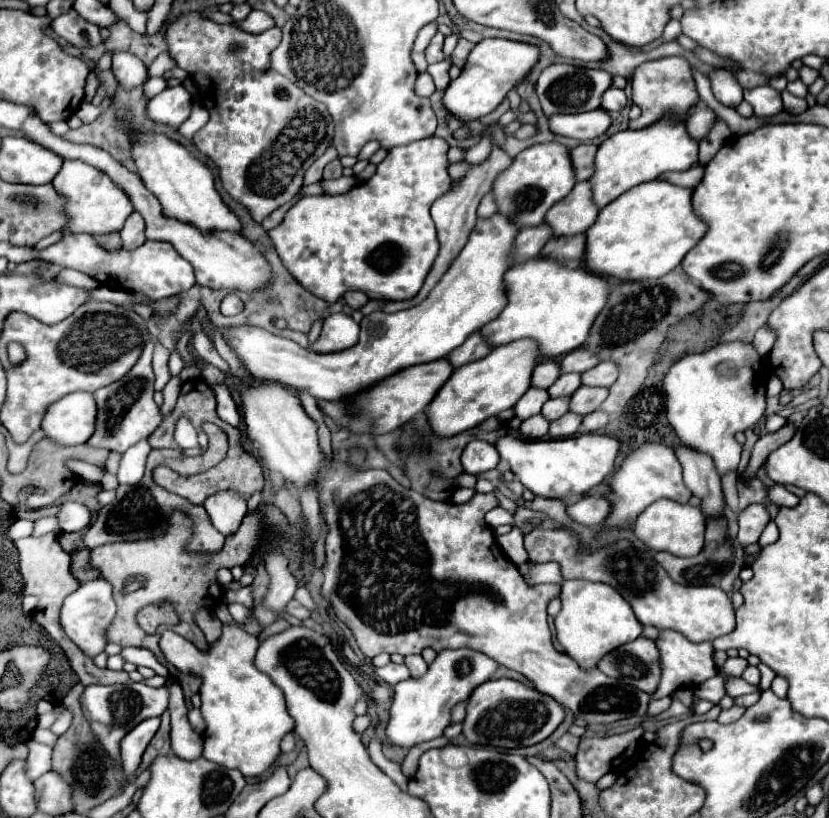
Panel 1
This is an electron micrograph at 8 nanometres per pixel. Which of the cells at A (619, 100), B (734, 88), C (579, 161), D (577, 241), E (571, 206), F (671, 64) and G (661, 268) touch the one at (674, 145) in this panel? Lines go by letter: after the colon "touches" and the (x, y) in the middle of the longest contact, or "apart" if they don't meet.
A: apart
B: apart
C: touches (594, 163)
D: apart
E: touches (593, 194)
F: touches (658, 120)
G: touches (628, 190)

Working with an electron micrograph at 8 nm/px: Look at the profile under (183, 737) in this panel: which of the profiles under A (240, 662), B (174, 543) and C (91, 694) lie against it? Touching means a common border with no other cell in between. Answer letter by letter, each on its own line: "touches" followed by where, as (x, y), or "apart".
A: touches (203, 745)
B: touches (182, 690)
C: touches (168, 697)

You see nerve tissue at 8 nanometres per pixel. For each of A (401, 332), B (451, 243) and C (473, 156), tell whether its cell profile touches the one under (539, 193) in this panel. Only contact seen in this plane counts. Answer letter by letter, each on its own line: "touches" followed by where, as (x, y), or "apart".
A: touches (509, 219)
B: touches (500, 173)
C: apart

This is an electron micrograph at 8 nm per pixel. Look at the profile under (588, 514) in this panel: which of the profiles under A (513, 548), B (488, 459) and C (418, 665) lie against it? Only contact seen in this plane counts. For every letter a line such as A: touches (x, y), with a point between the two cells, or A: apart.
A: apart
B: apart
C: apart

